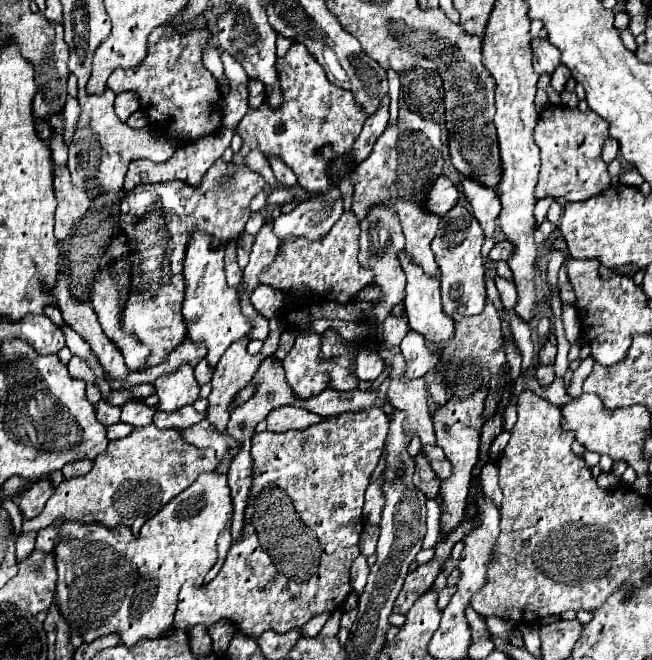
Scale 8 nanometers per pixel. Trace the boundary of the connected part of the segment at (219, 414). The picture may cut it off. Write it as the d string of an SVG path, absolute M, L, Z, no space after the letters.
M250 337L238 339L238 343L230 345L230 349L222 355L216 365L212 377L212 393L208 397L208 421L214 423L218 431L226 431L226 423L230 417L230 413L226 411L228 403L240 389L244 389L254 379L260 363L268 357L268 353L248 355L248 341Z

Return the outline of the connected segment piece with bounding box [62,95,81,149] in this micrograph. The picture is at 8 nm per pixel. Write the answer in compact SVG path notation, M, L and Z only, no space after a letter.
M68 95L62 112L64 119L64 141L68 149L72 144L74 127L78 122L80 111L78 100Z

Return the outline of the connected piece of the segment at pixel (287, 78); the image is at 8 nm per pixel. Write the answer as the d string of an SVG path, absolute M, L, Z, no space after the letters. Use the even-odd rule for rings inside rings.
M294 43L290 47L290 51L286 53L286 57L278 59L278 75L282 77L282 95L284 95L284 103L278 111L270 111L270 107L266 107L266 103L262 103L260 109L250 109L236 133L244 139L244 145L242 145L242 151L234 155L232 163L238 163L238 165L244 165L244 157L252 151L252 149L260 149L266 157L270 155L278 155L284 163L288 163L288 167L296 173L298 177L298 183L302 189L306 189L308 193L322 193L322 191L328 191L330 187L334 187L332 179L330 179L330 173L328 173L328 167L326 167L326 161L320 159L320 147L324 147L326 143L332 145L334 153L338 155L344 155L354 139L360 135L362 131L362 125L366 121L366 117L358 111L358 107L354 107L354 97L350 95L350 91L346 89L340 89L336 85L332 85L322 69L322 65L308 53L308 49L302 45L302 43Z

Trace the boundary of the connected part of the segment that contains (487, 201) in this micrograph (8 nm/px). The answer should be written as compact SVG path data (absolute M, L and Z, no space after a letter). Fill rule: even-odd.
M460 175L460 185L464 189L466 201L472 205L474 217L478 219L478 223L484 229L484 235L494 237L496 221L500 215L500 199L498 199L496 191L488 189L486 185L482 185L466 175Z

